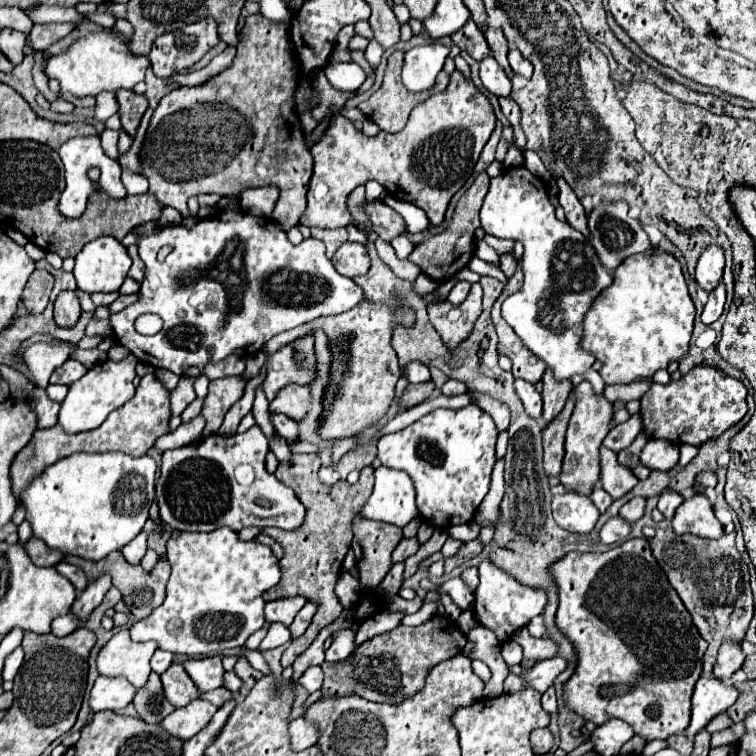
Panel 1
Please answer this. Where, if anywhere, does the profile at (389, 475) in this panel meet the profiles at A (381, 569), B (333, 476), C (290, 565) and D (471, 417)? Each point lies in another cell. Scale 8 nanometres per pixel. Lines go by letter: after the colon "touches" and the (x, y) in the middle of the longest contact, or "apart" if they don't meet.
A: touches (380, 521)
B: apart
C: touches (371, 492)
D: touches (411, 480)

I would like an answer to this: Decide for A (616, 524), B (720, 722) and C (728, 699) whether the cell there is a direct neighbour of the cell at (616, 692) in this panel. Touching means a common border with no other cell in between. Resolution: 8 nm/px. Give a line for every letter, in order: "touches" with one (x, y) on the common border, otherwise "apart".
A: touches (618, 543)
B: apart
C: touches (691, 703)

